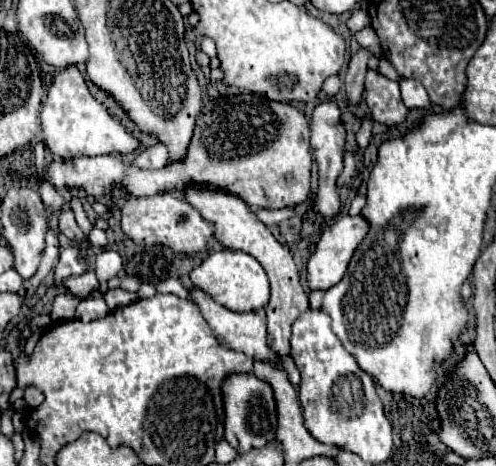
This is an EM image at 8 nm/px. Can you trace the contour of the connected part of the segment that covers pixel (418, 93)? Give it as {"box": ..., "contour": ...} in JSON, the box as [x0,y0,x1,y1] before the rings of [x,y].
{"box":[399,79,431,109],"contour":[[[401,79],[399,81],[401,85],[401,99],[405,103],[407,109],[429,109],[431,107],[431,101],[429,101],[429,95],[427,91],[421,87],[419,81],[413,81],[413,79]]]}

